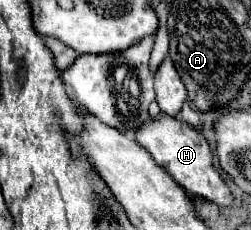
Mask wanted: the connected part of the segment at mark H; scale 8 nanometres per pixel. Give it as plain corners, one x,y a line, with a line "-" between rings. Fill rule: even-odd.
159,115
157,121
147,121
145,125
141,125
137,129
137,141
191,195
213,201
221,207
227,207
233,203
233,193
231,193
229,185
225,183
225,179
221,177
221,173
215,169
213,151
199,129
191,127
189,123
185,123
181,119
171,119
169,115

